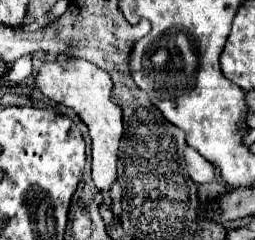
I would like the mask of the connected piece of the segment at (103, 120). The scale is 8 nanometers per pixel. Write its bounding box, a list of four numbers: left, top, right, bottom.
[35,60,123,194]

